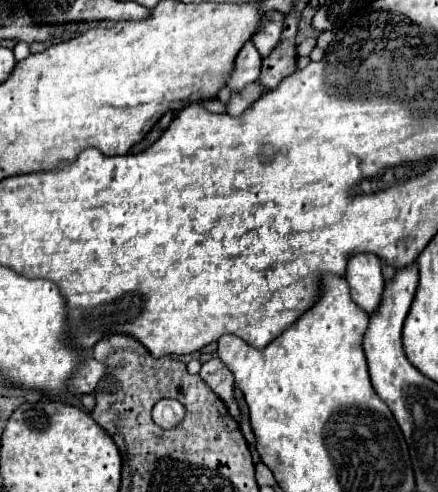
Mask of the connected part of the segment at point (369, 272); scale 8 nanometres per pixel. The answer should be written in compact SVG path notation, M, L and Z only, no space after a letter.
M359 253L359 255L351 257L345 279L351 287L353 301L365 313L369 313L369 315L375 313L381 305L381 297L383 297L383 289L385 289L385 279L381 275L379 259L369 253Z

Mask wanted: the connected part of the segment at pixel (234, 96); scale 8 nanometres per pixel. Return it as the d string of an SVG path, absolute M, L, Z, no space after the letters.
M255 81L253 85L247 85L243 91L231 93L231 101L227 103L227 113L233 117L241 117L249 105L253 105L261 95L265 93L263 85L259 85L259 81Z

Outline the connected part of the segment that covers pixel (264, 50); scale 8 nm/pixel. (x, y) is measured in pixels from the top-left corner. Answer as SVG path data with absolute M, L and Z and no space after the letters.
M269 11L265 15L265 21L263 21L259 33L255 33L255 37L253 37L253 45L257 47L261 57L267 57L277 47L277 43L281 41L283 25L285 25L285 15L283 13Z

